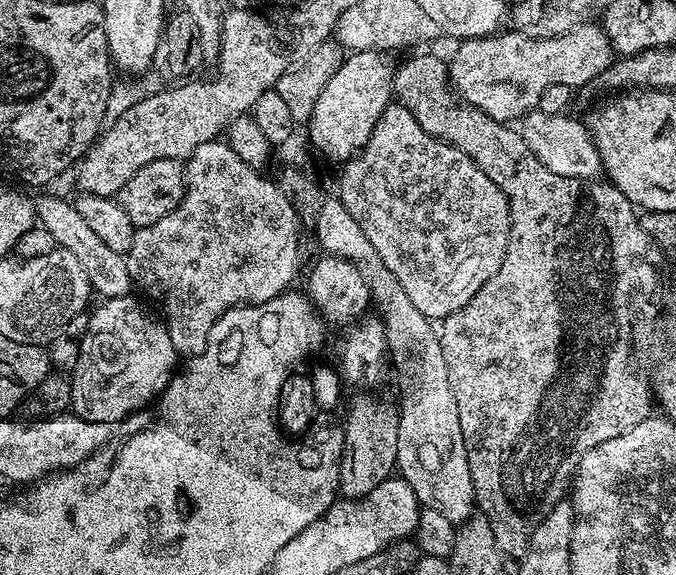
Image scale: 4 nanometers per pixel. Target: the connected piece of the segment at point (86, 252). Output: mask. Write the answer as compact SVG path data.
M44 196L40 201L38 199L35 201L34 207L39 227L50 230L50 235L56 240L57 245L74 254L74 258L78 258L78 263L82 266L82 270L86 270L86 278L97 297L113 300L119 296L129 295L133 291L132 275L128 269L125 253L110 250L110 246L106 246L106 242L102 242L102 238L98 238L94 230L90 230L89 224L82 218L82 214L78 214L71 199Z

